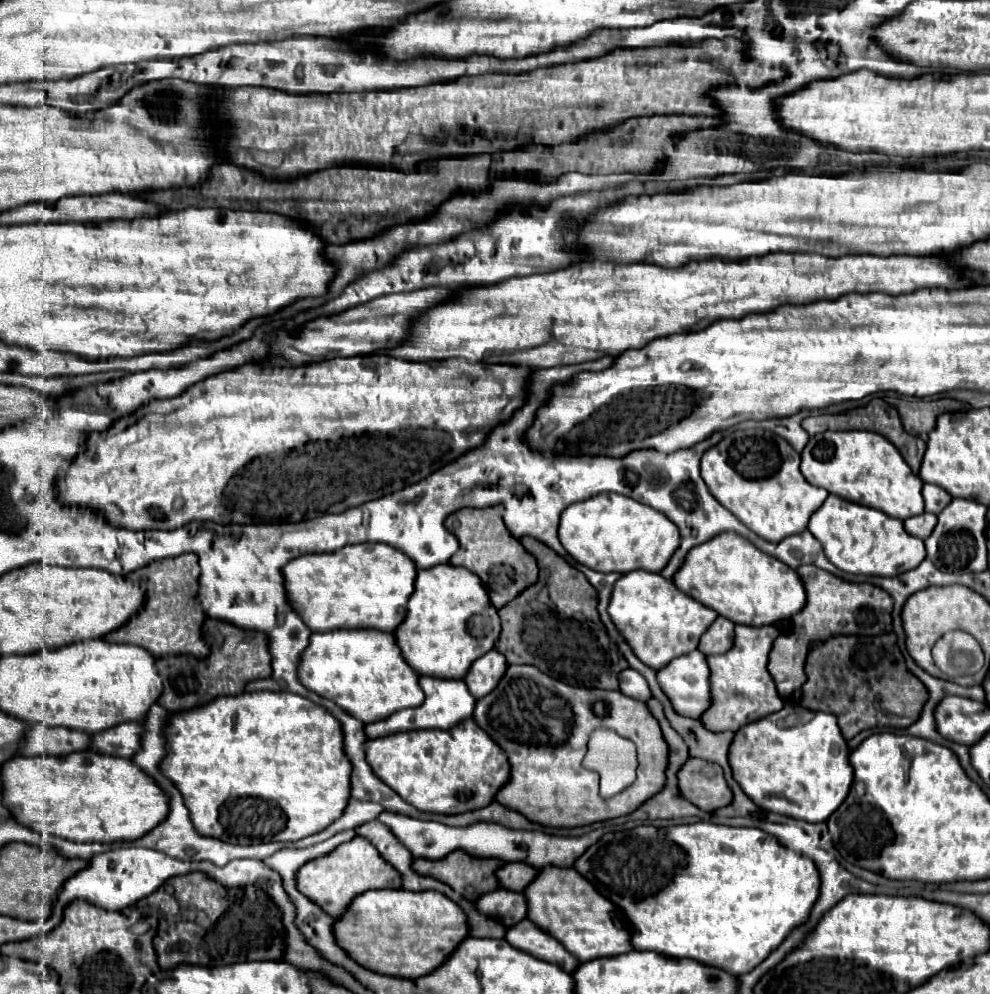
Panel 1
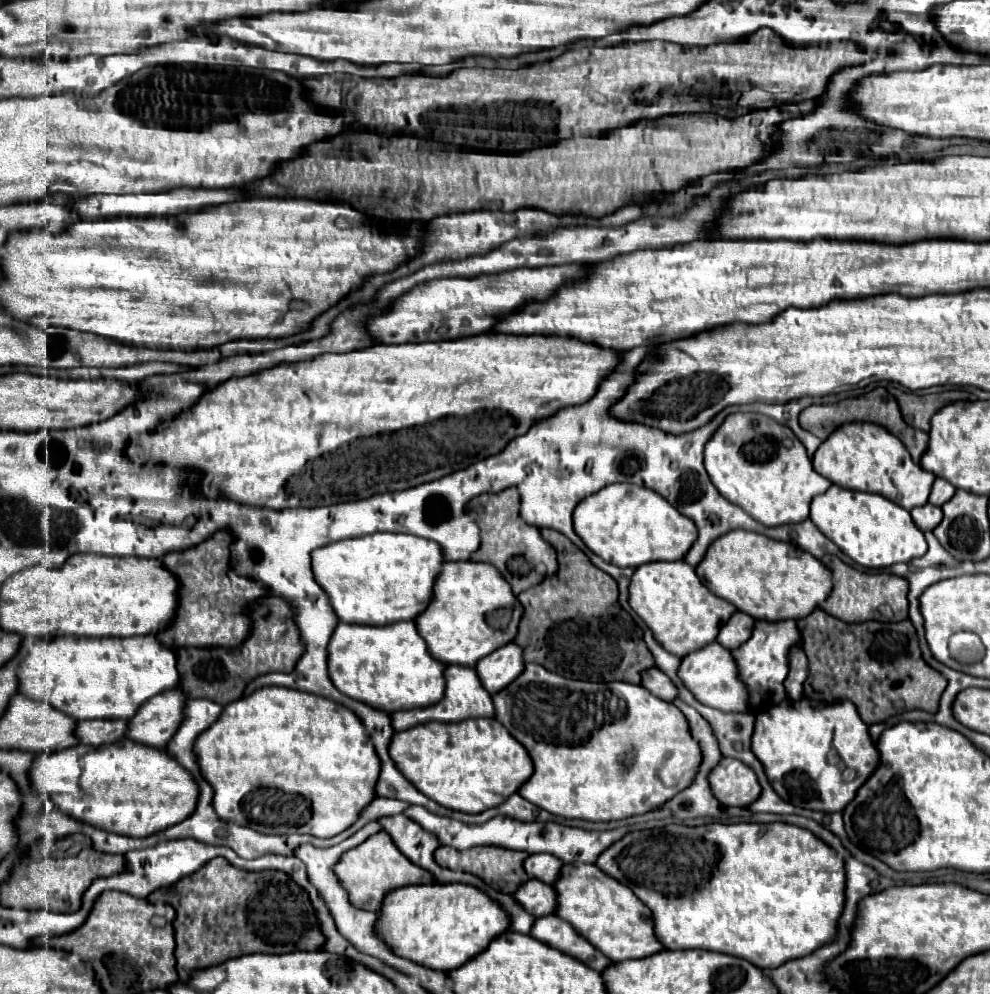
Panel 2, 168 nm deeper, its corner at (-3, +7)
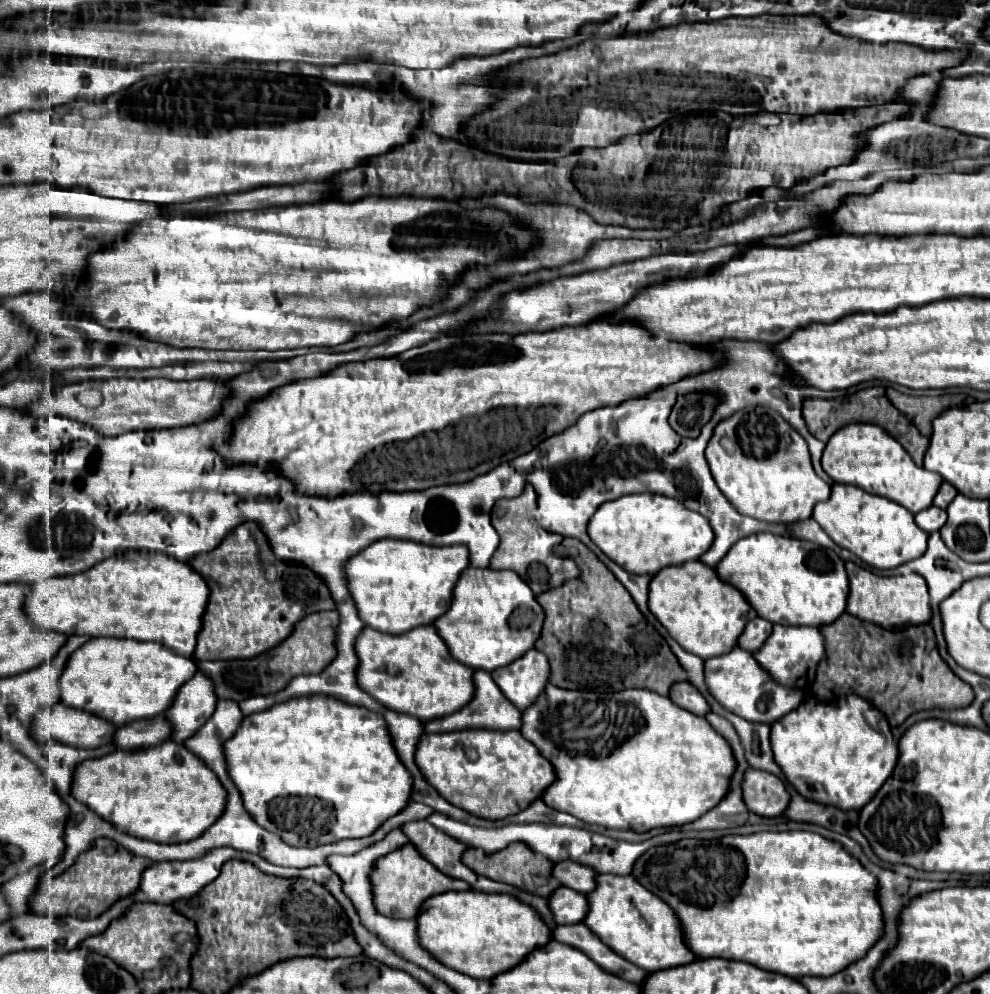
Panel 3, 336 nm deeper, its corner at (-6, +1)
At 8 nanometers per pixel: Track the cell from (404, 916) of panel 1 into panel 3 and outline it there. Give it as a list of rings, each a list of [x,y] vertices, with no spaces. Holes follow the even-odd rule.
[[[449,890],[427,898],[415,920],[419,944],[441,964],[471,978],[493,978],[495,972],[511,970],[533,948],[551,940],[551,930],[535,910],[507,894]]]

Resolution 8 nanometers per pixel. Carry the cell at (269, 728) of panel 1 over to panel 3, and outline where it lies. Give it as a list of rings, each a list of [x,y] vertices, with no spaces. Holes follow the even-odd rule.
[[[303,696],[245,716],[239,730],[225,740],[223,754],[229,778],[241,794],[245,810],[265,830],[291,846],[315,848],[345,838],[373,834],[381,822],[407,806],[411,774],[399,762],[387,724],[375,712],[351,706],[329,696]]]

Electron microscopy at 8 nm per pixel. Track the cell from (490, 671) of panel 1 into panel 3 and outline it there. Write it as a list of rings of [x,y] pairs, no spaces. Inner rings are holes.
[[[529,650],[513,664],[493,670],[491,678],[503,696],[521,710],[535,700],[535,696],[543,690],[543,684],[549,680],[549,662],[541,652]]]

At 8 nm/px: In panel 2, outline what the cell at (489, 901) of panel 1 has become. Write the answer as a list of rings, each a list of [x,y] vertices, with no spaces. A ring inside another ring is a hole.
[[[528,880],[524,886],[518,888],[514,898],[534,916],[548,916],[554,914],[558,908],[558,894],[552,886],[538,882],[538,880]]]

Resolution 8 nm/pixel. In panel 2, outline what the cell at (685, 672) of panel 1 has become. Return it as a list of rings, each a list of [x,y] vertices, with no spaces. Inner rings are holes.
[[[712,642],[706,648],[684,656],[678,676],[684,680],[688,690],[692,690],[692,694],[710,708],[724,712],[752,712],[748,704],[748,690],[738,678],[738,664],[732,658],[732,652],[718,642]]]

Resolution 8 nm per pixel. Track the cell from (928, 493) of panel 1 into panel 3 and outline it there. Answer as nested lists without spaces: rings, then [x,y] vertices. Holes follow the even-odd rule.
[[[943,482],[941,488],[939,488],[939,492],[937,492],[937,496],[935,496],[935,500],[933,500],[933,506],[947,508],[953,502],[955,496],[957,496],[957,490],[949,482]]]

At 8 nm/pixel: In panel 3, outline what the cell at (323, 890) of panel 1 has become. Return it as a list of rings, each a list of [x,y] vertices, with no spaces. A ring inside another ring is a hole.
[[[405,844],[379,860],[375,860],[373,870],[369,874],[371,880],[371,892],[373,902],[379,914],[391,916],[391,918],[415,918],[419,904],[435,894],[443,894],[447,890],[457,890],[457,880],[441,874],[437,868],[433,868],[417,850],[413,844]]]

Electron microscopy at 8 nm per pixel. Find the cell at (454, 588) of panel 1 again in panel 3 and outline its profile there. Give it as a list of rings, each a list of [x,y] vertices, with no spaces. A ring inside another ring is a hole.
[[[467,568],[457,580],[457,586],[453,588],[453,598],[449,610],[435,620],[435,628],[439,630],[439,636],[449,648],[449,654],[459,660],[461,664],[477,670],[495,670],[501,666],[511,664],[519,656],[523,656],[527,650],[533,648],[535,640],[539,638],[541,624],[543,624],[543,610],[535,602],[535,596],[531,588],[515,576],[511,570],[491,570],[491,568]]]

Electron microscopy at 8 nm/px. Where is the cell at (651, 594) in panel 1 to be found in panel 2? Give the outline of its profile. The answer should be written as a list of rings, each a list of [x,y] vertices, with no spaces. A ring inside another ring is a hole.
[[[684,560],[650,562],[640,566],[630,582],[630,606],[652,628],[658,642],[676,656],[686,656],[712,644],[736,606],[710,592]]]

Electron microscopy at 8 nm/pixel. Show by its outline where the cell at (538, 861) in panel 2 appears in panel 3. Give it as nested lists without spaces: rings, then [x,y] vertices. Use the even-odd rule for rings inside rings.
[[[571,860],[555,862],[551,874],[553,874],[553,878],[557,878],[561,882],[561,886],[567,886],[567,888],[577,890],[577,892],[583,892],[583,894],[591,892],[591,888],[595,886],[593,884],[595,872],[591,868],[587,868],[587,866],[575,864]]]

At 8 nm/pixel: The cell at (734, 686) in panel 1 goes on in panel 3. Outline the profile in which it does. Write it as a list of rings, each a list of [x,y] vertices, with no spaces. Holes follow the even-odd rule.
[[[775,626],[765,644],[753,654],[759,666],[781,686],[789,688],[807,688],[815,680],[815,668],[825,656],[823,636],[817,628],[809,626]]]

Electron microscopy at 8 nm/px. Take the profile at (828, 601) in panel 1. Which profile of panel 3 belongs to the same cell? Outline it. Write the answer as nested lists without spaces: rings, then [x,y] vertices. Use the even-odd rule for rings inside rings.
[[[859,566],[849,568],[849,596],[847,596],[847,612],[863,622],[873,622],[883,628],[907,626],[907,624],[925,624],[929,620],[929,596],[927,584],[923,584],[921,576],[875,576],[869,570]]]

